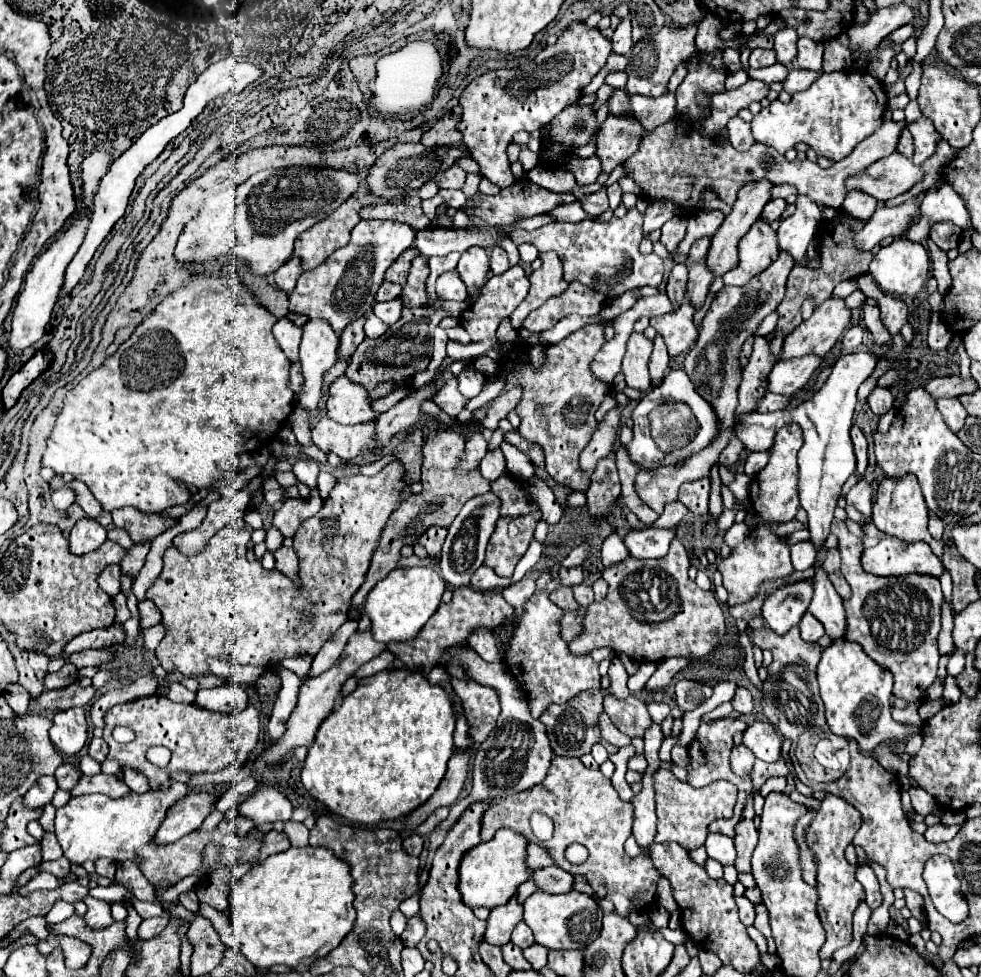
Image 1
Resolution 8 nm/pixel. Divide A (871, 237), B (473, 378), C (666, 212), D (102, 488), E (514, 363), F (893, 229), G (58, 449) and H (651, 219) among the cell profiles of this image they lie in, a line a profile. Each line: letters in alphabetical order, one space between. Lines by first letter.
A F
B
C H
D G
E

